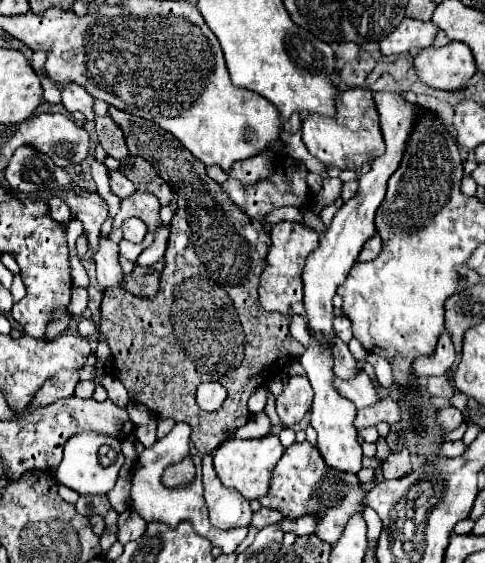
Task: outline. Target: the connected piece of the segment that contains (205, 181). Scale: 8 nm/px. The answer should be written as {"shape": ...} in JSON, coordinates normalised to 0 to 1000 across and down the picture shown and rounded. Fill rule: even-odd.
{"shape":[[[225,190],[225,204],[254,229],[266,272],[303,282],[320,297],[328,314],[353,329],[357,343],[365,346],[365,375],[348,396],[353,421],[340,446],[340,478],[332,481],[332,503],[320,531],[270,524],[249,510],[216,513],[212,538],[208,538],[204,602],[216,602],[225,609],[233,627],[233,666],[258,684],[266,702],[282,716],[303,719],[311,734],[328,744],[357,744],[361,751],[386,748],[394,755],[398,790],[406,794],[410,805],[431,808],[456,790],[464,751],[472,751],[472,744],[480,766],[513,748],[509,709],[534,684],[546,680],[546,673],[559,673],[559,670],[542,670],[546,655],[555,655],[584,634],[608,638],[629,620],[596,595],[600,563],[579,556],[551,556],[534,542],[530,531],[534,488],[546,478],[546,453],[559,439],[555,414],[546,414],[542,400],[526,389],[513,389],[501,375],[493,375],[489,364],[468,346],[460,357],[456,329],[435,321],[435,314],[427,314],[423,293],[406,279],[394,279],[394,272],[386,272],[386,265],[353,236],[336,233],[320,218],[282,211],[233,190]],[[452,577],[489,577],[489,581],[452,584]],[[435,599],[443,599],[443,613],[460,613],[460,627],[476,627],[485,613],[501,620],[501,627],[493,627],[493,641],[485,641],[485,648],[476,648],[476,655],[468,655],[468,663],[452,670],[452,680],[468,687],[472,698],[468,712],[460,716],[460,726],[443,734],[423,734],[419,726],[410,726],[406,716],[394,719],[394,712],[369,712],[369,719],[353,712],[353,719],[344,719],[344,712],[336,712],[336,663],[344,663],[344,648],[361,648],[369,634],[394,634],[394,627],[402,627],[402,634],[419,634],[419,620],[427,620],[427,606]]]}

